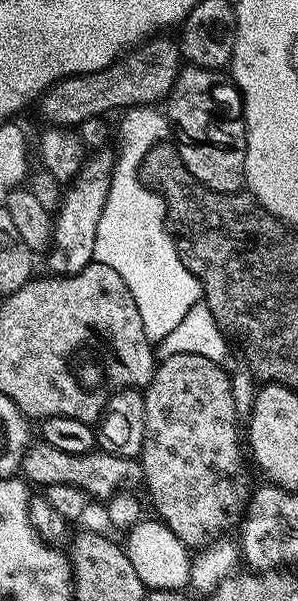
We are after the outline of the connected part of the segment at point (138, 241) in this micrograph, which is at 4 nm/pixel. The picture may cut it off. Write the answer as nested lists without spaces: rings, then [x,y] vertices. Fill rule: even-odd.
[[[137,204],[123,206],[123,212],[111,212],[111,208],[103,208],[103,216],[99,216],[99,228],[95,232],[94,259],[107,268],[121,270],[141,270],[141,272],[119,272],[123,276],[123,284],[131,292],[135,300],[135,308],[139,308],[139,316],[143,316],[143,332],[147,332],[150,344],[159,343],[190,312],[193,305],[203,298],[201,281],[194,274],[177,276],[175,258],[181,258],[177,244],[172,237],[161,240],[161,234],[167,228],[147,228],[147,220],[139,220],[143,212],[139,212]],[[139,258],[139,260],[135,260]],[[133,264],[139,266],[133,266]]]

